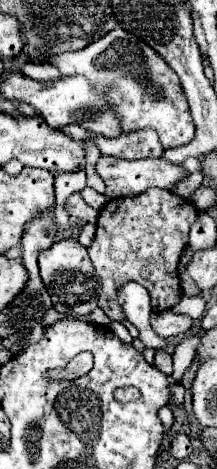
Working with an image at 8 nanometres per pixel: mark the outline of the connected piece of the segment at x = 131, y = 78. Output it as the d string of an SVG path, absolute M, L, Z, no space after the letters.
M114 28L100 40L88 44L76 52L64 52L46 60L56 66L64 76L82 74L92 80L94 86L108 86L110 104L122 116L124 132L132 132L136 128L152 128L158 132L164 148L184 146L194 136L194 122L188 112L188 100L180 88L180 80L176 72L142 40L136 40L134 34Z

